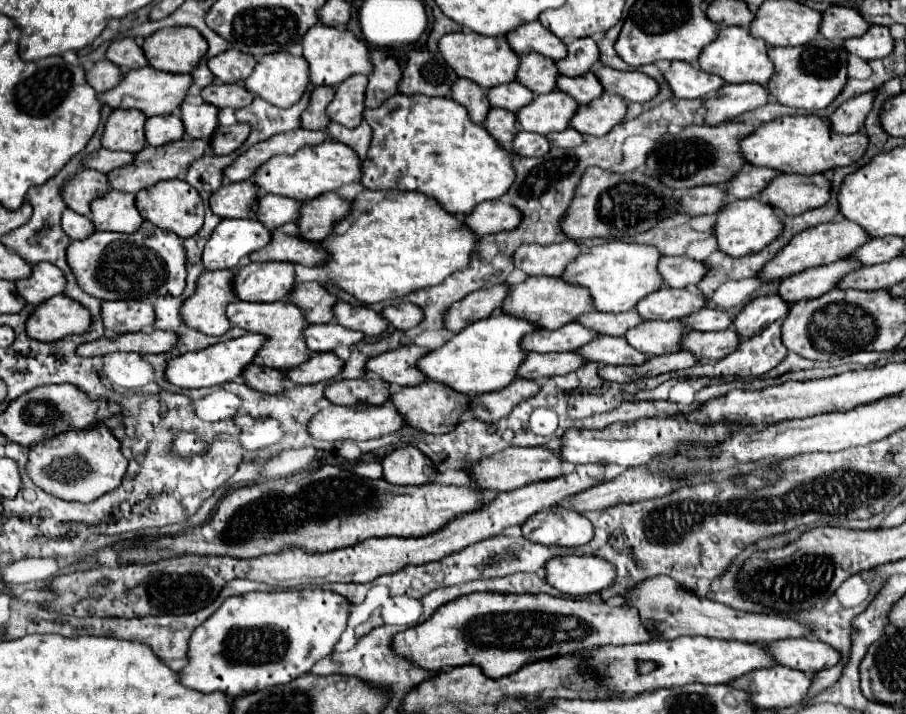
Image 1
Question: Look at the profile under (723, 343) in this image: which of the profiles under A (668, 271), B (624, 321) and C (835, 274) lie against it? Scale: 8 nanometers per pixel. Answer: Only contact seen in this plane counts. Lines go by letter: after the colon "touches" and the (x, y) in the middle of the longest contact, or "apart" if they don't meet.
A: apart
B: apart
C: apart

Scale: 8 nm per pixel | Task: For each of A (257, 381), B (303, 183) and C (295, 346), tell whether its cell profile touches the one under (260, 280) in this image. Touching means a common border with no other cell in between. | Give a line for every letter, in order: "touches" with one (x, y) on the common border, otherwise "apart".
A: apart
B: apart
C: touches (261, 301)

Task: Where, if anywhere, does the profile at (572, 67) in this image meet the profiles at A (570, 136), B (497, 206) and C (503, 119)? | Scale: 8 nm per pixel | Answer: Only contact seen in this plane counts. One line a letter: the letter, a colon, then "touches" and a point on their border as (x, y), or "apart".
A: apart
B: apart
C: apart

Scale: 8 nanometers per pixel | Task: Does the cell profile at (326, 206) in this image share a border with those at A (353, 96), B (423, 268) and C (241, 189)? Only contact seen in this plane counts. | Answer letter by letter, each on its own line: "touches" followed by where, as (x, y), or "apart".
A: apart
B: touches (336, 222)
C: apart

